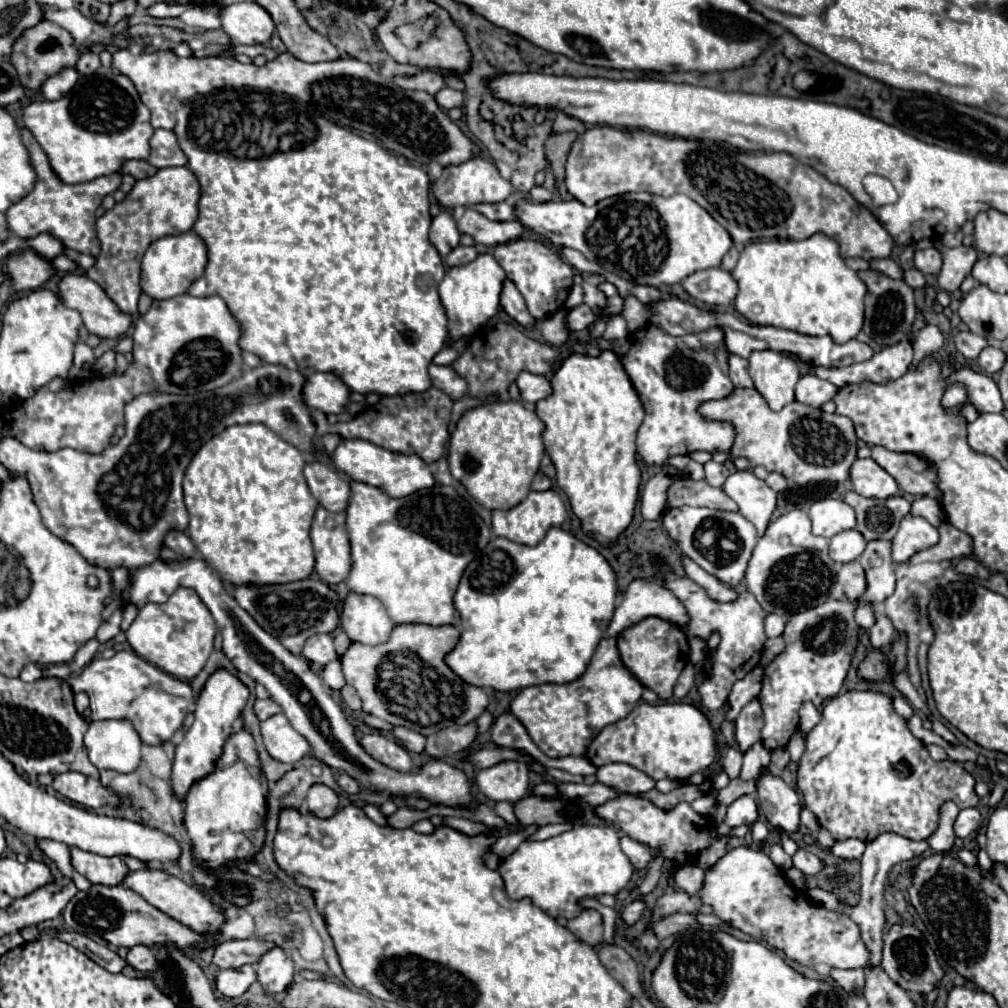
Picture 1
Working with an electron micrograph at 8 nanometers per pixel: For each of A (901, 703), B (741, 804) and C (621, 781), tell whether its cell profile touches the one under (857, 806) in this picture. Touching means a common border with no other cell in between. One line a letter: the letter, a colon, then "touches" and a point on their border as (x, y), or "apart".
A: touches (897, 712)
B: apart
C: apart

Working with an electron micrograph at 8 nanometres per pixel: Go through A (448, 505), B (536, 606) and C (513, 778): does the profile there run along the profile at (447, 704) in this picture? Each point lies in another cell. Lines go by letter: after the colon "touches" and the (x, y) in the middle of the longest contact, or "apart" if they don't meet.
A: touches (428, 624)
B: touches (455, 672)
C: apart

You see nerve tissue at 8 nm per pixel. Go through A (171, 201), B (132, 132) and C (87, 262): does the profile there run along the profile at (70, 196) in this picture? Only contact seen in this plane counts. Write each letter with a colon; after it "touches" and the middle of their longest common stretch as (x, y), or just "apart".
A: touches (97, 237)
B: touches (53, 169)
C: touches (80, 252)

